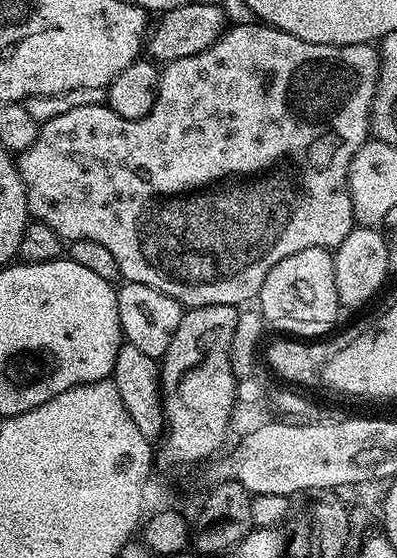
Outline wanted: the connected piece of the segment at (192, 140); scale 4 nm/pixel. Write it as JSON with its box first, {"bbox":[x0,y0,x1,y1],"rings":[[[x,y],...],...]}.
{"bbox":[16,22,381,309],"rings":[[[264,22],[252,23],[237,24],[234,28],[233,25],[226,27],[223,35],[207,50],[203,50],[199,54],[191,54],[191,58],[179,58],[178,60],[168,61],[160,69],[161,81],[157,87],[155,106],[143,118],[138,120],[123,118],[119,114],[115,114],[115,110],[111,110],[105,104],[88,104],[87,106],[75,106],[71,110],[67,110],[67,114],[59,114],[59,118],[51,118],[44,121],[37,129],[35,142],[31,142],[31,146],[27,146],[16,157],[17,169],[23,178],[23,186],[27,194],[27,206],[29,207],[30,217],[33,220],[42,220],[47,226],[51,226],[51,230],[55,230],[61,235],[62,241],[90,240],[91,242],[99,242],[103,246],[107,246],[107,250],[111,250],[111,254],[115,254],[115,262],[119,262],[122,281],[130,284],[151,286],[155,290],[175,298],[186,309],[198,308],[199,306],[215,306],[216,304],[245,306],[241,304],[247,303],[248,300],[256,301],[260,297],[263,278],[267,278],[271,266],[275,266],[283,258],[308,248],[335,250],[339,246],[339,242],[343,242],[343,238],[347,238],[347,234],[351,234],[351,230],[355,226],[353,203],[349,193],[349,167],[351,166],[351,158],[371,136],[369,115],[373,109],[373,99],[377,93],[377,79],[381,73],[378,49],[373,44],[316,44],[315,42],[303,42],[303,38],[295,38],[295,34],[287,34],[283,30],[271,27],[270,24]]]}

